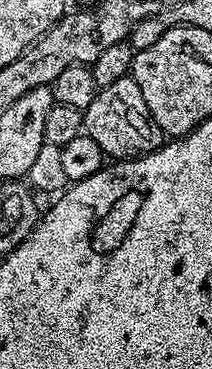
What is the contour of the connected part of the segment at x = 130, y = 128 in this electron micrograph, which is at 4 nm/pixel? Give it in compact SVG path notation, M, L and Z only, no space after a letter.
M131 75L118 78L110 86L99 89L90 102L90 106L83 109L84 132L98 142L105 157L117 160L133 160L135 156L145 156L158 150L166 143L166 137L158 122L150 114L146 101L142 98L142 90L138 90L138 82L132 80Z

